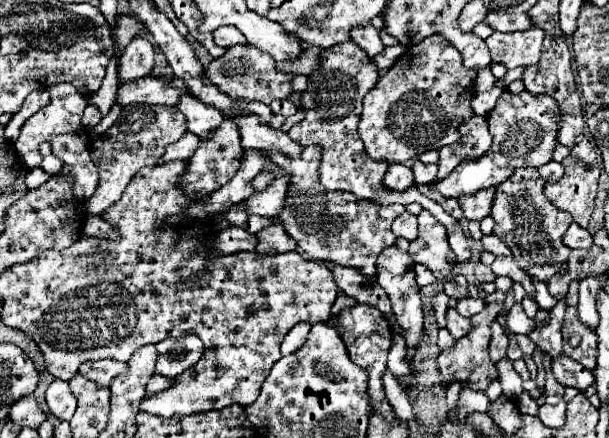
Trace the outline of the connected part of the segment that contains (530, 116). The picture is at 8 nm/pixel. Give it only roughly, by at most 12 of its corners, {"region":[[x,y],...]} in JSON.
{"region":[[504,90],[490,150],[429,187],[460,198],[552,162],[558,104]]}

